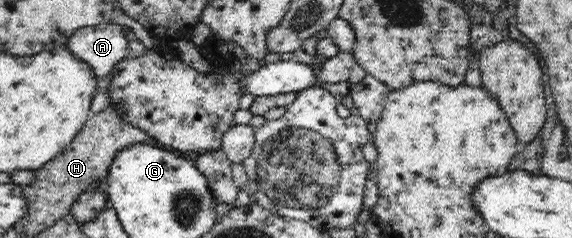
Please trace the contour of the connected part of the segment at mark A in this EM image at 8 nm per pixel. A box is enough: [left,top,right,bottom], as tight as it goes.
[66,22,131,80]

